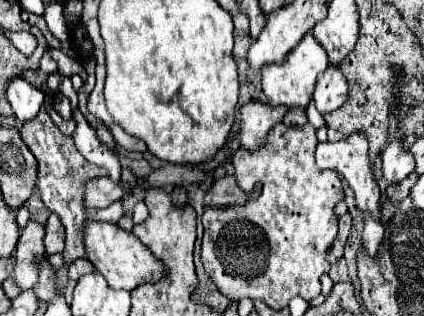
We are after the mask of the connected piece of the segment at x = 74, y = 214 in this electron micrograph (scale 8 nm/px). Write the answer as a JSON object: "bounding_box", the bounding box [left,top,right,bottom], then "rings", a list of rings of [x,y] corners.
{"bounding_box":[21,108,107,292],"rings":[[[45,108],[39,112],[39,116],[35,120],[23,124],[21,136],[23,136],[23,142],[29,146],[29,150],[33,152],[33,156],[39,162],[37,188],[41,192],[41,200],[51,212],[55,212],[61,218],[61,222],[67,230],[67,244],[65,244],[65,250],[63,250],[63,260],[65,262],[63,262],[61,270],[57,272],[57,284],[55,284],[57,292],[63,292],[67,282],[69,282],[69,276],[67,276],[69,264],[77,258],[85,258],[85,246],[83,246],[83,230],[85,230],[85,220],[87,220],[87,208],[83,206],[85,184],[93,178],[107,176],[107,170],[97,166],[97,164],[87,162],[77,152],[77,148],[73,144],[73,138],[59,132],[59,128],[53,124],[53,120],[45,112]]]}

